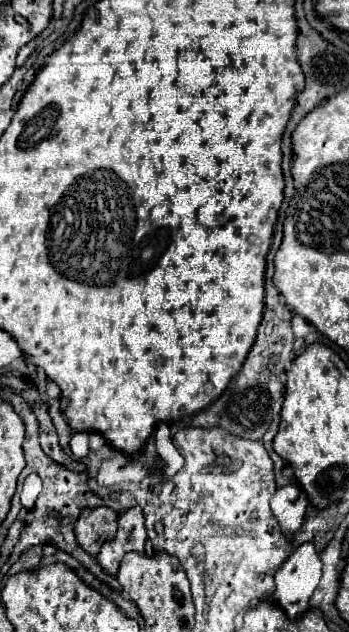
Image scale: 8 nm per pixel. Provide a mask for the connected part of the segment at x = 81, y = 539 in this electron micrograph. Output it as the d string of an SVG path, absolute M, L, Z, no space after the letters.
M105 506L81 512L79 520L75 522L77 542L93 558L97 558L101 544L113 540L115 532L117 532L117 514Z

